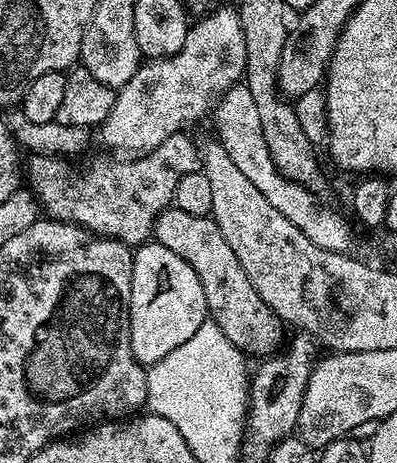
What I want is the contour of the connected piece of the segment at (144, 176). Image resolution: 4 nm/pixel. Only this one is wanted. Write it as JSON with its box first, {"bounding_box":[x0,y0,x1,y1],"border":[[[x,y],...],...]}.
{"bounding_box":[26,132,200,248],"border":[[[181,132],[166,136],[162,144],[143,154],[104,156],[108,158],[98,159],[85,170],[68,171],[64,167],[65,159],[55,154],[34,154],[26,162],[26,182],[38,199],[39,209],[47,217],[55,218],[57,222],[72,222],[94,236],[113,238],[135,248],[152,238],[152,226],[156,223],[156,217],[173,205],[172,197],[178,188],[178,180],[182,180],[182,176],[191,170],[200,169],[200,151],[194,142],[192,146],[186,135],[187,133]]]}

